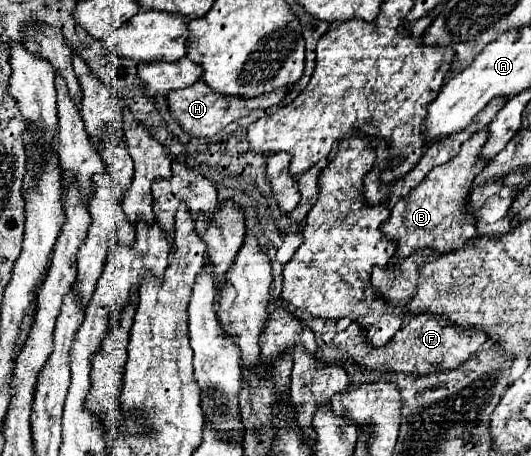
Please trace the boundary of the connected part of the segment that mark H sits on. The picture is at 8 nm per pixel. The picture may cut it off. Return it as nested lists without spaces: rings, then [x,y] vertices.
[[[196,81],[190,87],[170,91],[168,93],[168,105],[170,105],[170,113],[182,125],[184,131],[188,131],[194,137],[212,137],[218,131],[222,131],[228,123],[248,115],[248,111],[252,111],[252,109],[268,109],[272,105],[278,105],[286,97],[286,93],[288,93],[288,87],[284,87],[284,89],[280,87],[280,89],[274,89],[270,93],[264,93],[264,95],[258,95],[258,97],[250,97],[250,99],[246,99],[246,97],[230,97],[230,95],[214,93],[204,81]]]

